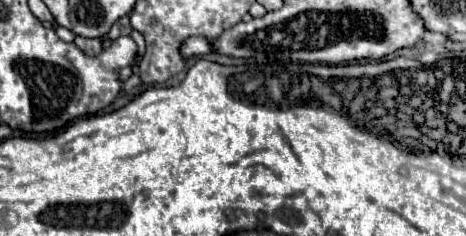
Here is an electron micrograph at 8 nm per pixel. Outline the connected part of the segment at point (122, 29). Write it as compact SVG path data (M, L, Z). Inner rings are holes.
M121 17L113 27L111 27L111 31L109 31L109 39L117 39L117 37L121 37L121 35L131 35L131 25L129 25L129 17Z

